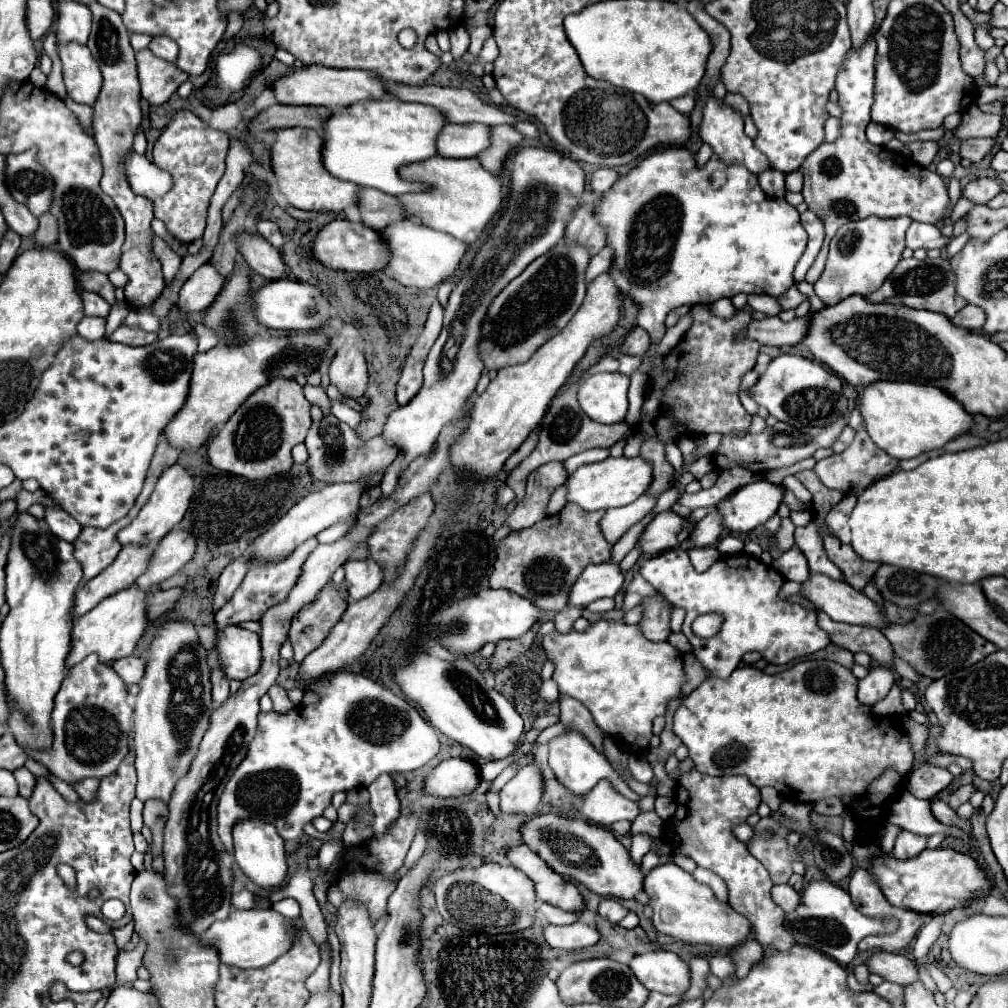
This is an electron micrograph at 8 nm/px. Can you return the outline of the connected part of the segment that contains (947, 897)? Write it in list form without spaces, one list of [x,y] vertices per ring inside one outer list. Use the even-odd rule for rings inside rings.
[[[927,848],[915,860],[907,862],[893,860],[893,856],[879,856],[873,860],[871,874],[877,878],[883,894],[893,906],[931,916],[947,914],[953,908],[971,906],[975,898],[981,900],[991,892],[991,880],[981,864],[969,854],[961,854],[951,848]]]

